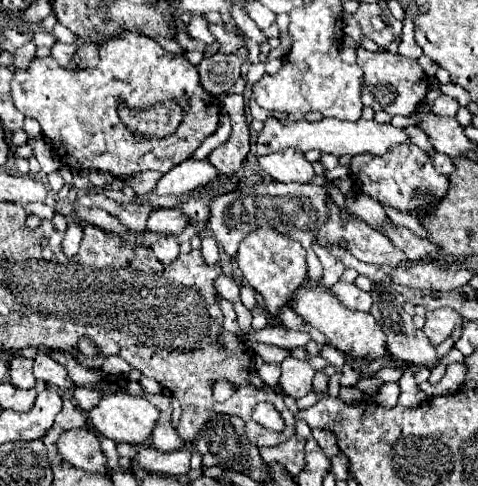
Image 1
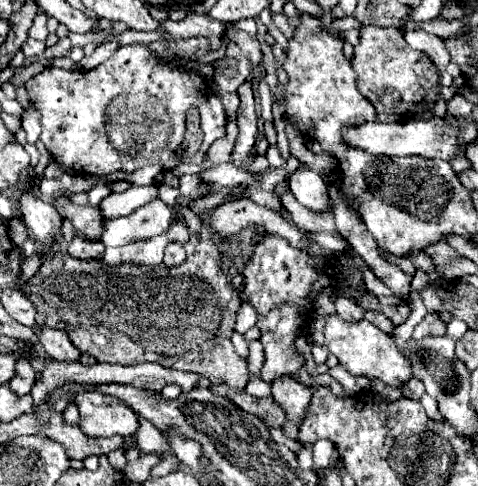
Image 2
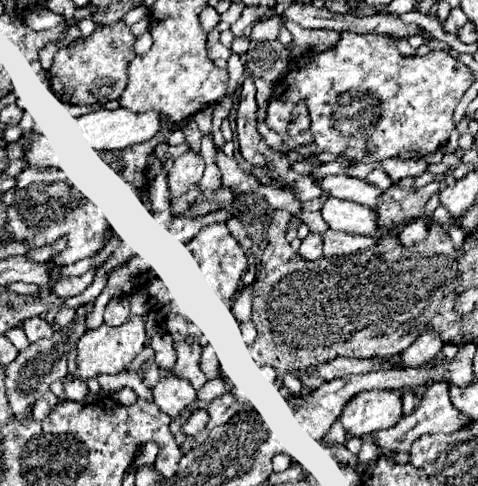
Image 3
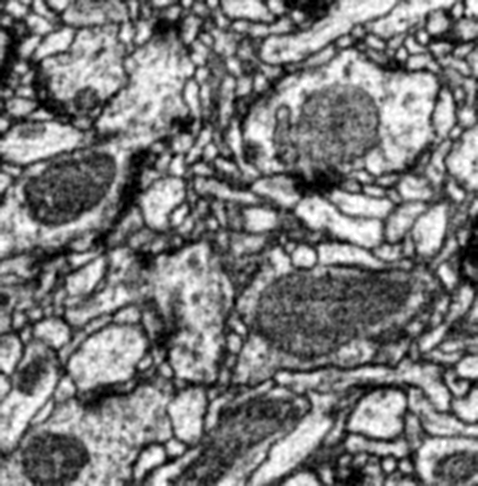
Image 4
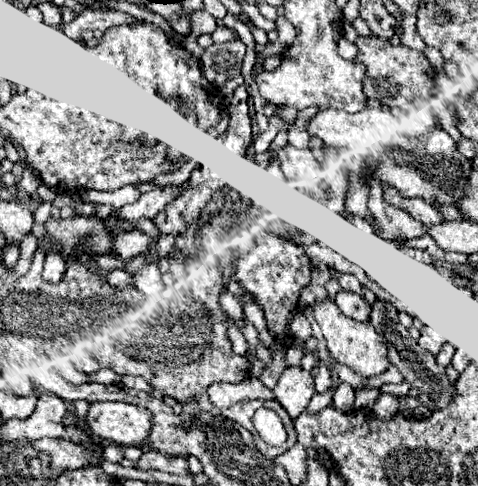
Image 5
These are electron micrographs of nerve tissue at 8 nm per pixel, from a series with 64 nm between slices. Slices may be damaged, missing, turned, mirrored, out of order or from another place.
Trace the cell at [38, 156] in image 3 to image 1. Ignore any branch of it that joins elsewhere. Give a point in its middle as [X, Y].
[331, 137]

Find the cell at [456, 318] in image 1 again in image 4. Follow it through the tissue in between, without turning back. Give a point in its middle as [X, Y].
[56, 333]

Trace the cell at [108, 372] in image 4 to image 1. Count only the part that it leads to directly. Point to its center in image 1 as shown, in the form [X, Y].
[353, 332]

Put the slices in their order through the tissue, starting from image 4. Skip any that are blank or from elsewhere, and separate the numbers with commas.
4, 2, 3, 5, 1

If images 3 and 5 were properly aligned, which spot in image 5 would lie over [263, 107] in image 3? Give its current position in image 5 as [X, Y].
[227, 109]

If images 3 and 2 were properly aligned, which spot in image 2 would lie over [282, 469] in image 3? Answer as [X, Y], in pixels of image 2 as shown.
[185, 461]

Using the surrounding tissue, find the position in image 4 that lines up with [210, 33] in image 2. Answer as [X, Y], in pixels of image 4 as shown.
[267, 33]

